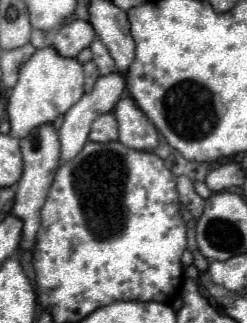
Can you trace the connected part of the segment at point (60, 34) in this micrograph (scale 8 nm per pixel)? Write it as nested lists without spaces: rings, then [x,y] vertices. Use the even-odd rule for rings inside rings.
[[[72,20],[66,22],[50,40],[50,44],[60,52],[64,58],[76,58],[76,54],[92,44],[96,38],[94,28],[86,20]]]

